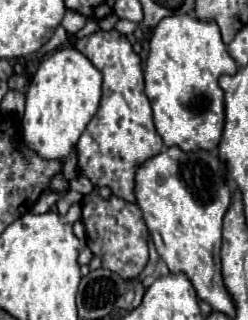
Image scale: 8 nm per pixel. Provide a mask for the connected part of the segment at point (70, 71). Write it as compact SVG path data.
M62 48L48 56L30 80L26 92L26 112L22 118L22 134L28 148L46 160L64 160L86 124L98 110L102 96L102 72L76 48Z

